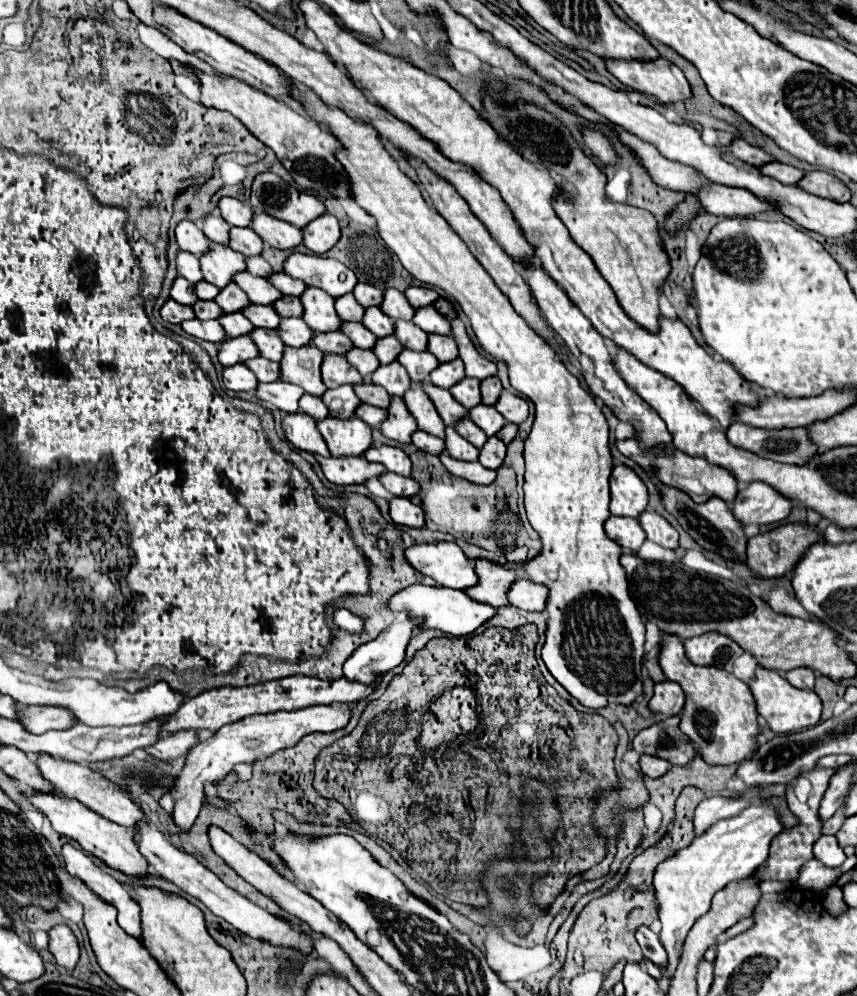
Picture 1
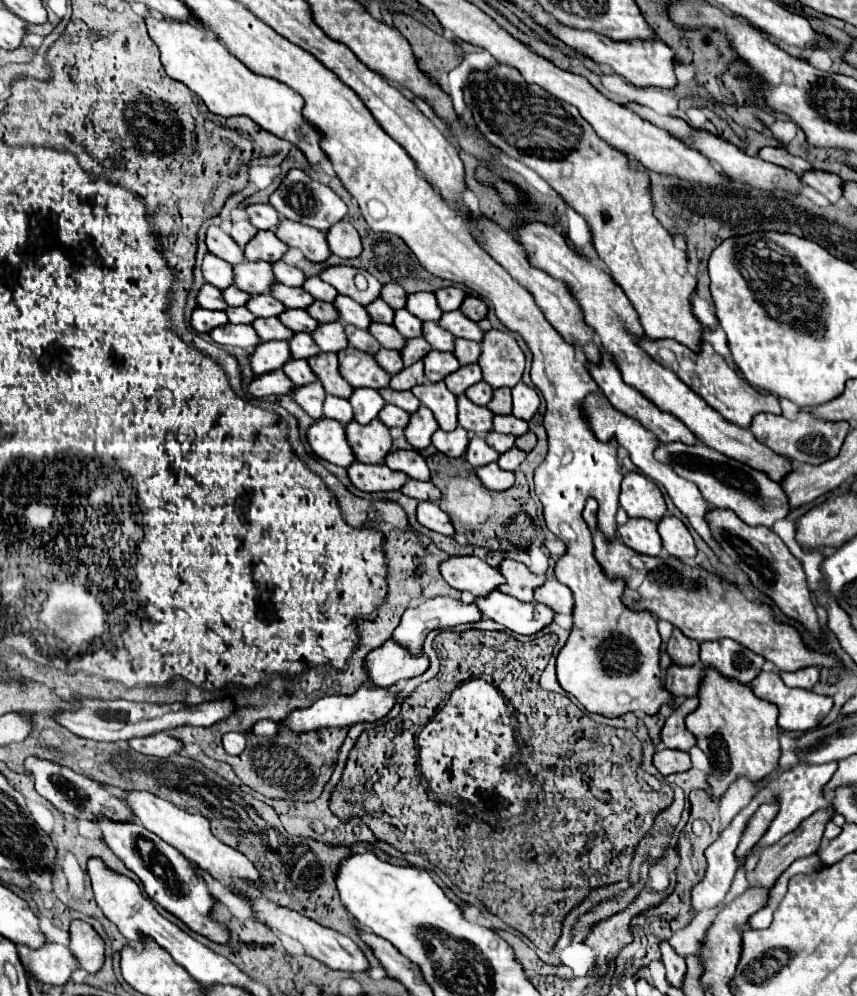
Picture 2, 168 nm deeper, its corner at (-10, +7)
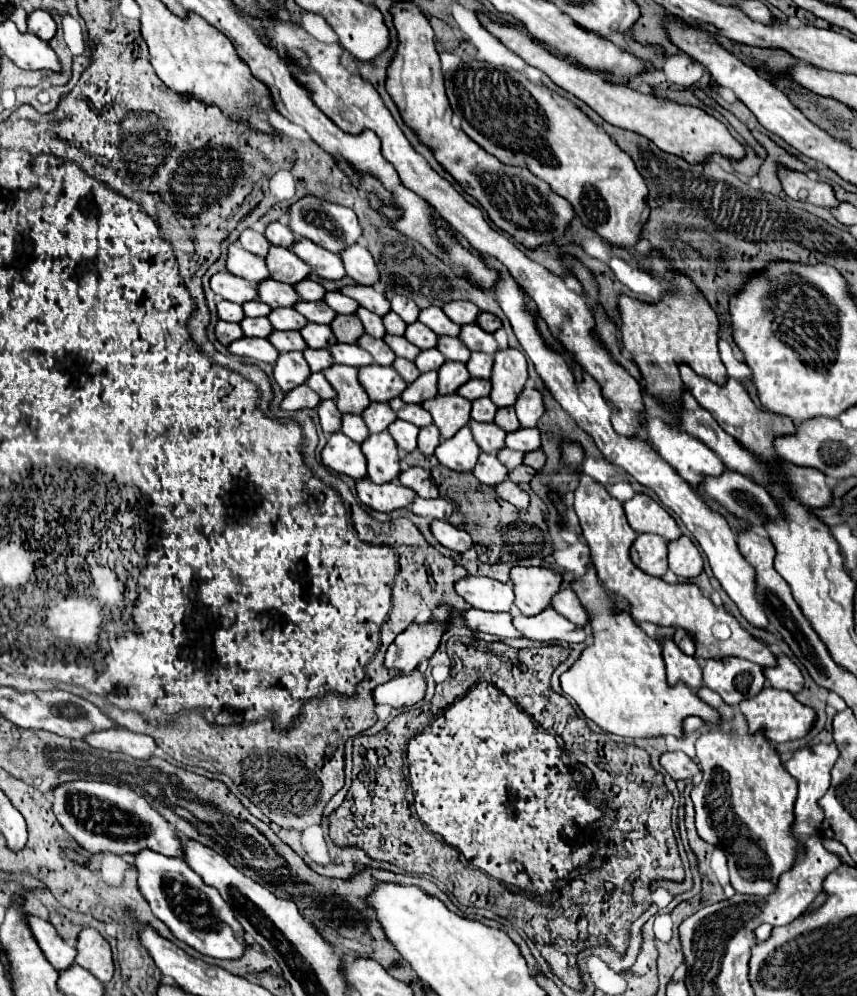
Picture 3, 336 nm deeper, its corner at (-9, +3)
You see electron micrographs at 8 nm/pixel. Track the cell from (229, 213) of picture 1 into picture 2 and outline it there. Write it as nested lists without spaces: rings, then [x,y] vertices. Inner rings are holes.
[[[250,205],[248,209],[248,215],[250,215],[250,223],[258,229],[270,229],[274,231],[278,227],[278,213],[272,205]]]

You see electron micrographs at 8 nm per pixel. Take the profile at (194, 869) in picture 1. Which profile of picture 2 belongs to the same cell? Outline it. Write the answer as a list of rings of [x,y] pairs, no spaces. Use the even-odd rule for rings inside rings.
[[[256,897],[254,901],[250,901],[250,907],[252,907],[252,917],[264,925],[268,925],[274,933],[280,933],[280,935],[288,935],[296,941],[300,941],[304,945],[304,949],[308,951],[308,955],[312,955],[314,959],[322,961],[324,965],[328,965],[330,969],[340,969],[340,971],[350,971],[350,973],[360,973],[360,971],[370,971],[370,963],[368,959],[364,957],[362,949],[346,935],[338,933],[338,931],[332,931],[332,929],[326,929],[322,925],[318,925],[316,921],[310,921],[306,919],[304,915],[300,913],[294,913],[292,909],[286,909],[286,907],[278,907],[276,903],[272,903],[270,899],[266,897]]]

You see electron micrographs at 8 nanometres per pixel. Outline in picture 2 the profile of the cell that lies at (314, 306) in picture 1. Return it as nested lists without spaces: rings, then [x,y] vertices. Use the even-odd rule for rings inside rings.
[[[344,295],[336,297],[334,307],[340,311],[340,319],[344,323],[352,323],[358,329],[368,329],[370,323],[372,323],[370,315],[366,313],[366,307],[360,305],[360,303],[356,303],[356,301],[352,301],[350,297],[344,297]]]

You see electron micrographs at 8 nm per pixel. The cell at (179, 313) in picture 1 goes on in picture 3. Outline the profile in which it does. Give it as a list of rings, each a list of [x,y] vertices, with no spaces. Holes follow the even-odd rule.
[[[217,321],[215,325],[215,337],[221,345],[227,345],[239,337],[243,337],[241,327],[237,323],[227,323],[227,321]]]

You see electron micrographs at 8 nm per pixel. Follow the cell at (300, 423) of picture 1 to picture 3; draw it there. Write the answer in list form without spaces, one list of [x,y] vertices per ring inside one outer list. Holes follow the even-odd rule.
[[[341,431],[333,433],[327,445],[321,451],[321,461],[327,469],[349,475],[353,479],[365,477],[365,455],[361,453],[361,445],[343,435]]]

